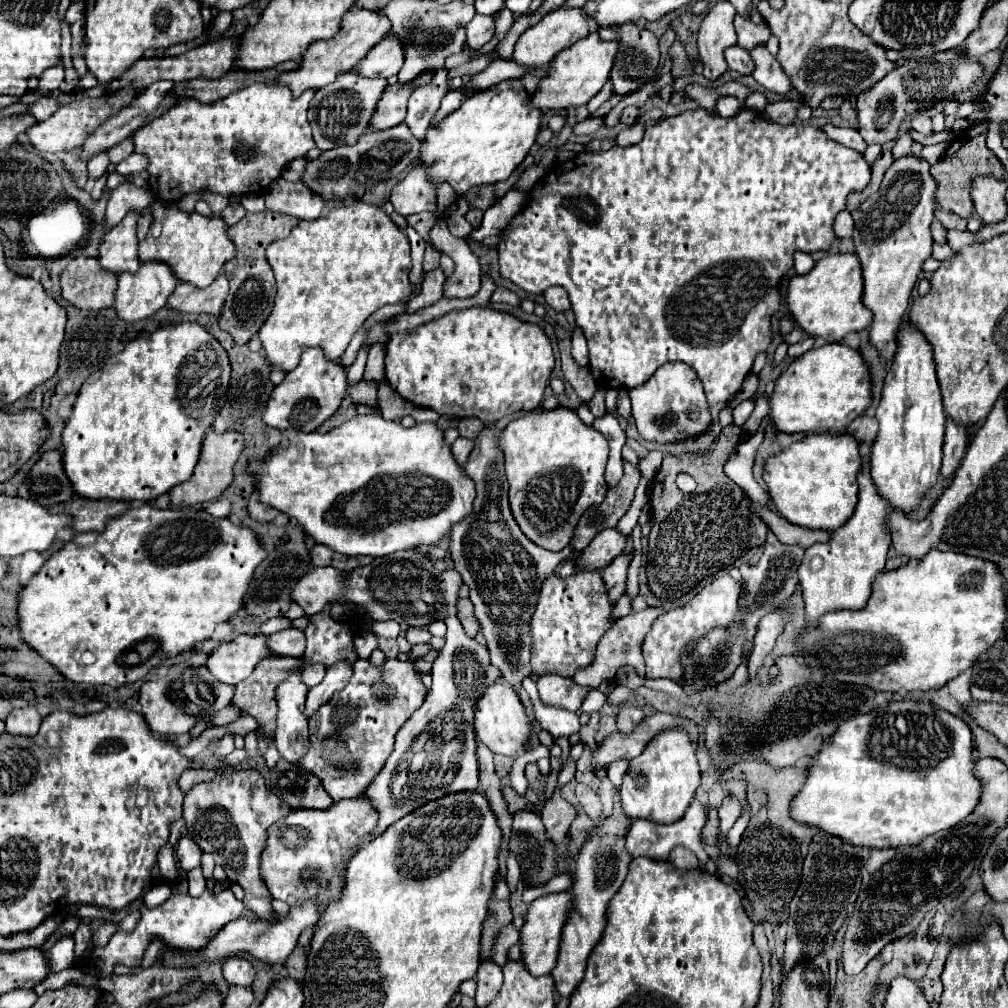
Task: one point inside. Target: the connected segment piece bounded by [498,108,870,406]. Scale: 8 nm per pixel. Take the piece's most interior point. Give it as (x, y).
(671, 250)

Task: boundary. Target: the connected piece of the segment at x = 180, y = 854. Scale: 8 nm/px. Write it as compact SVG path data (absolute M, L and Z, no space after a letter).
M182 836L176 844L176 862L182 870L192 870L200 864L200 856L202 856L202 850L196 848L194 840L190 840L188 836Z

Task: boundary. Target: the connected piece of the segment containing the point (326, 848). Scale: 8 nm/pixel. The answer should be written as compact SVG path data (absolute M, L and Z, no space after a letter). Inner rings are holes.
M362 796L340 800L326 810L292 810L286 818L280 818L268 828L268 840L260 858L260 872L266 888L274 898L284 900L288 906L298 906L306 898L318 900L320 906L330 904L342 890L348 858L354 856L354 850L358 850L376 822L374 808L370 808L370 802L362 800ZM304 868L318 870L318 878L308 884L300 882L300 872Z

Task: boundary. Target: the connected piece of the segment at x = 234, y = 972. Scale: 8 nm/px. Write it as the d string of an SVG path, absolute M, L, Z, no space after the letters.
M226 958L222 964L222 976L228 986L250 986L254 980L254 966L244 958Z

